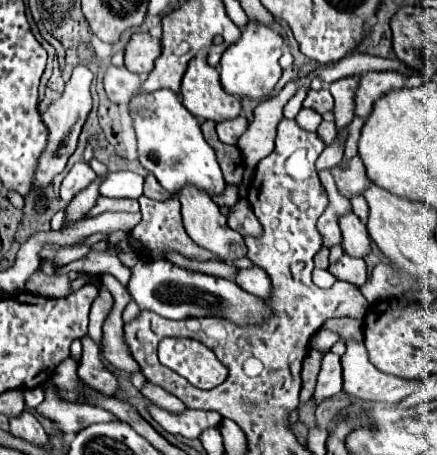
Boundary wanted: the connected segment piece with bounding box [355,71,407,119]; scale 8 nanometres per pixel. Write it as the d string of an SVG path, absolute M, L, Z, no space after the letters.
M397 71L365 73L361 77L361 83L355 95L355 115L365 119L381 95L395 89L403 89L403 87L407 87L407 77Z

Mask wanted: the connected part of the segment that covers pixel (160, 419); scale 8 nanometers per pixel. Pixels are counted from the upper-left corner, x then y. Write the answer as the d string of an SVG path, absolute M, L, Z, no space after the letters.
M151 405L149 411L151 411L153 419L155 419L165 431L175 433L175 435L183 435L183 437L187 437L187 439L199 437L201 431L205 431L205 429L209 429L209 427L217 427L223 419L221 414L212 410L185 409L183 413L175 415L175 413L163 411L163 409L157 407L157 405Z

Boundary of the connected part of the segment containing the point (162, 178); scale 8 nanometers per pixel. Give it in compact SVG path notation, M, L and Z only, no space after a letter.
M159 89L153 93L139 93L133 97L129 109L133 117L133 129L137 133L139 161L157 177L165 191L177 195L183 187L193 185L209 195L223 195L227 183L215 159L215 151L203 139L197 119L183 107L173 91Z

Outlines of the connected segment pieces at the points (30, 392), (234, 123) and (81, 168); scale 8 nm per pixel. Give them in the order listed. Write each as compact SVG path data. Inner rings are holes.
M40 387L26 389L24 395L26 406L31 409L36 408L44 400L44 391Z
M243 115L235 117L235 119L227 119L227 121L221 121L217 123L217 135L223 143L229 143L229 145L237 145L239 137L247 131L247 119Z
M79 161L71 167L71 171L65 175L63 183L61 183L61 199L65 203L69 203L73 199L75 193L79 193L81 189L85 189L93 179L95 179L95 171L91 169L91 165L87 165L85 161Z

